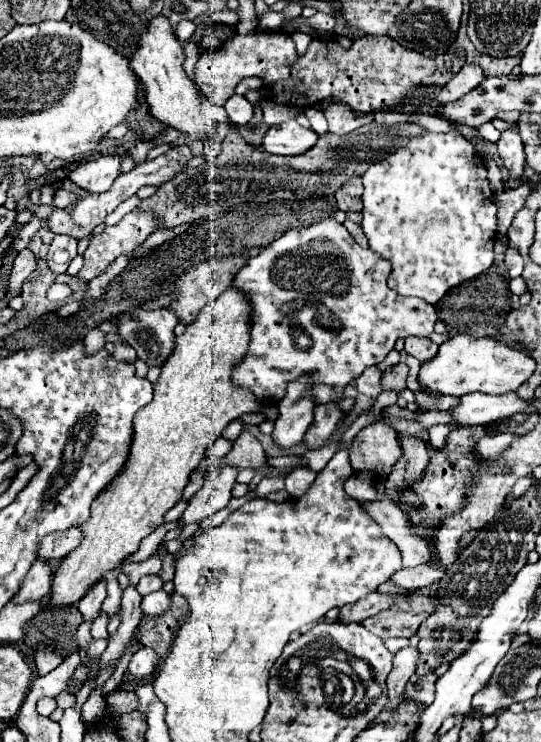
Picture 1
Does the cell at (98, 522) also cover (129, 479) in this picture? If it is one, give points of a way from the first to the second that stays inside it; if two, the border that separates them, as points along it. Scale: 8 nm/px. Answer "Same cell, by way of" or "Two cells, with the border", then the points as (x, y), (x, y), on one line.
Same cell, by way of (115, 503)

